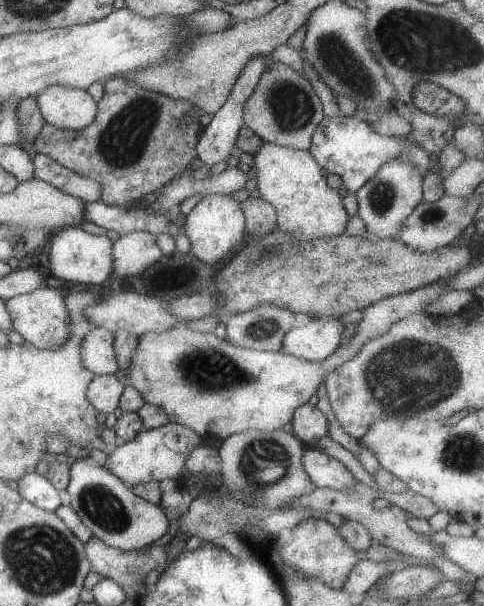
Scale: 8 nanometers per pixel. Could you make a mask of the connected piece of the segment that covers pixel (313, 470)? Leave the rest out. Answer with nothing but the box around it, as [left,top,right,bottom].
[301,447,357,491]

